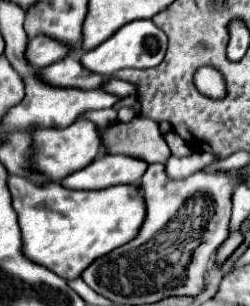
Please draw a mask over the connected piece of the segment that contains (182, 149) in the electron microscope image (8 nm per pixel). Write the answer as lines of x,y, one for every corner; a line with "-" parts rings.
174,131
166,133
166,135
164,135
164,139
166,139
166,143
168,143
168,147
170,147
172,155
176,155
176,157
184,157
184,155
190,155
190,153
192,153
192,151
190,151
190,147
186,145
186,141
184,141
180,135
176,135

